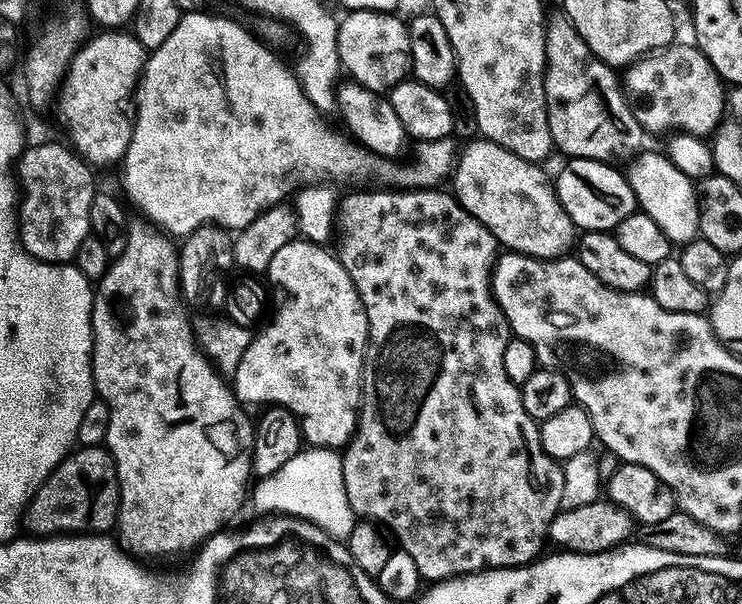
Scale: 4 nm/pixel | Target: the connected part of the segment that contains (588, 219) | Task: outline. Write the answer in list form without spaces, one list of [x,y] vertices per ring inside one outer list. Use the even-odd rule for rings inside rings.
[[[572,158],[568,165],[554,176],[556,196],[562,202],[566,214],[576,223],[577,229],[586,232],[612,232],[638,205],[628,185],[627,175],[611,163],[602,160]]]

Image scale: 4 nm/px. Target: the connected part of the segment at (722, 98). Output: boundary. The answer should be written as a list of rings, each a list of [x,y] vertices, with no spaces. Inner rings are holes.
[[[673,42],[627,65],[622,87],[634,118],[645,133],[668,132],[708,138],[720,127],[726,111],[726,84],[695,43]]]

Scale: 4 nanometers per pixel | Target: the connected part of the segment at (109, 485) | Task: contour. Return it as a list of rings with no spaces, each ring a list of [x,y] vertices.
[[[80,446],[68,453],[32,495],[26,528],[32,534],[104,534],[116,528],[119,509],[120,487],[114,458],[107,447]]]

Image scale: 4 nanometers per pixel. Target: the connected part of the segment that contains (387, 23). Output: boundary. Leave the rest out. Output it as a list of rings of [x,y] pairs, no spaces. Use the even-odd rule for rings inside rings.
[[[350,10],[344,16],[337,23],[336,49],[345,73],[356,83],[381,94],[407,79],[411,71],[407,23],[388,12]]]

